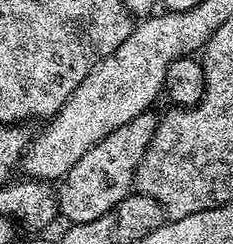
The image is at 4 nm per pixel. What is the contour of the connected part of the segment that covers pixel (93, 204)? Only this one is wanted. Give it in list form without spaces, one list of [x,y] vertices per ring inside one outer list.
[[[153,109],[144,111],[136,120],[120,124],[116,132],[108,132],[100,144],[88,148],[76,164],[57,183],[58,212],[70,224],[88,224],[88,220],[100,220],[100,216],[113,214],[115,208],[134,190],[136,168],[152,144],[152,136],[158,127],[159,115]]]

